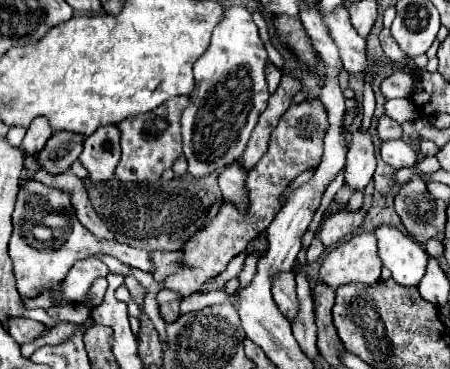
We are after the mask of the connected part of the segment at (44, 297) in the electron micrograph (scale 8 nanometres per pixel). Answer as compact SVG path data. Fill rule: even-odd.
M44 292L44 294L36 296L36 298L24 298L24 306L26 306L26 308L44 308L44 310L46 310L46 308L54 306L54 302L52 302L50 294Z

